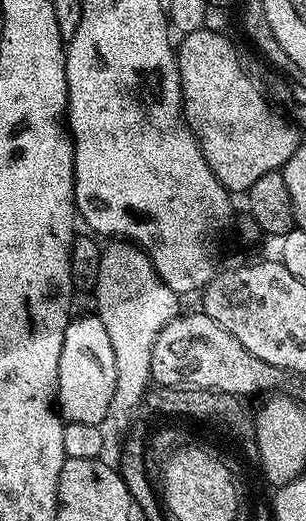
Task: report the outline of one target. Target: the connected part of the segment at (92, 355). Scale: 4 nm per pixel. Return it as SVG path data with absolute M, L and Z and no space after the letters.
M97 314L76 315L65 330L65 346L61 346L59 363L59 387L57 411L64 421L99 424L113 402L113 390L117 382L117 366L113 362L113 346L109 334L101 326Z

